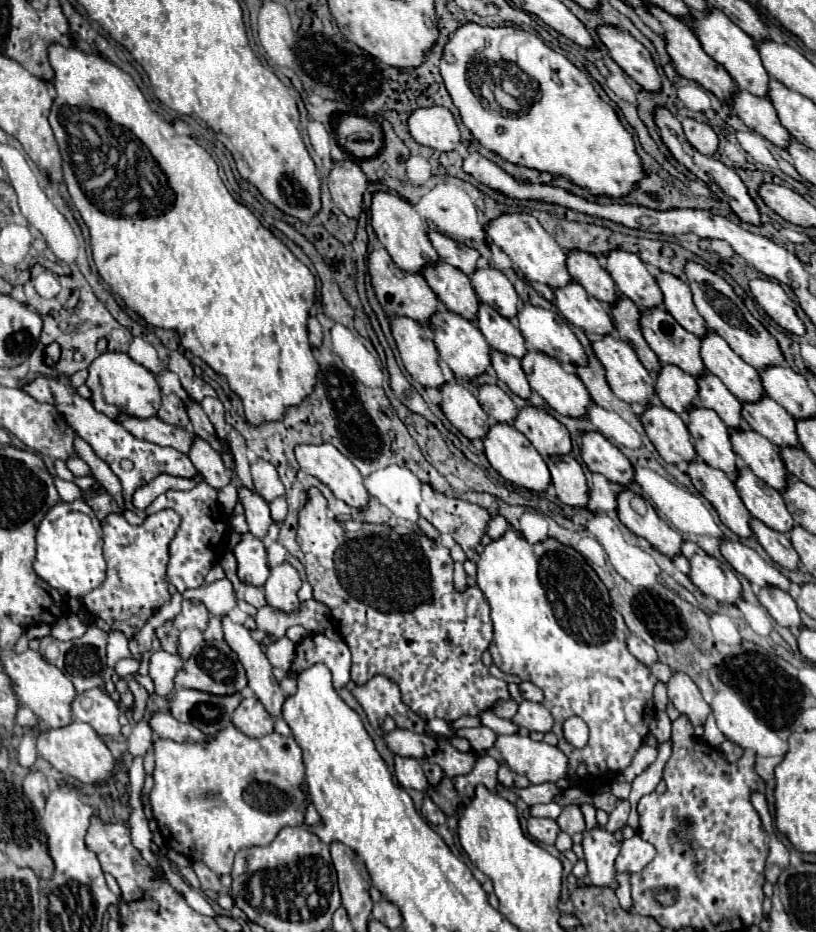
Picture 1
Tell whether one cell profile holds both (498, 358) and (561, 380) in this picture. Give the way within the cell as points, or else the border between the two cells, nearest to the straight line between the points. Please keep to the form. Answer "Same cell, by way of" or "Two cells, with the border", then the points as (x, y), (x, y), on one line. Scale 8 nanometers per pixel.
Two cells, with the border (520, 359), (522, 370), (524, 371), (524, 374), (528, 379), (530, 388), (533, 391)

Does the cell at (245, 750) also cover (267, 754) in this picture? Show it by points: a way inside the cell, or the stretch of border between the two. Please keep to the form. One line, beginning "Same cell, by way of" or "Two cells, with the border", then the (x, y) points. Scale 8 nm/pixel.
Same cell, by way of (253, 761)

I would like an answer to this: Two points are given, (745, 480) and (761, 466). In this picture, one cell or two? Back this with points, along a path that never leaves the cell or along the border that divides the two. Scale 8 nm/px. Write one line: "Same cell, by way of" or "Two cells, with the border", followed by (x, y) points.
Two cells, with the border (742, 464), (750, 468), (768, 486), (775, 488), (781, 493)

